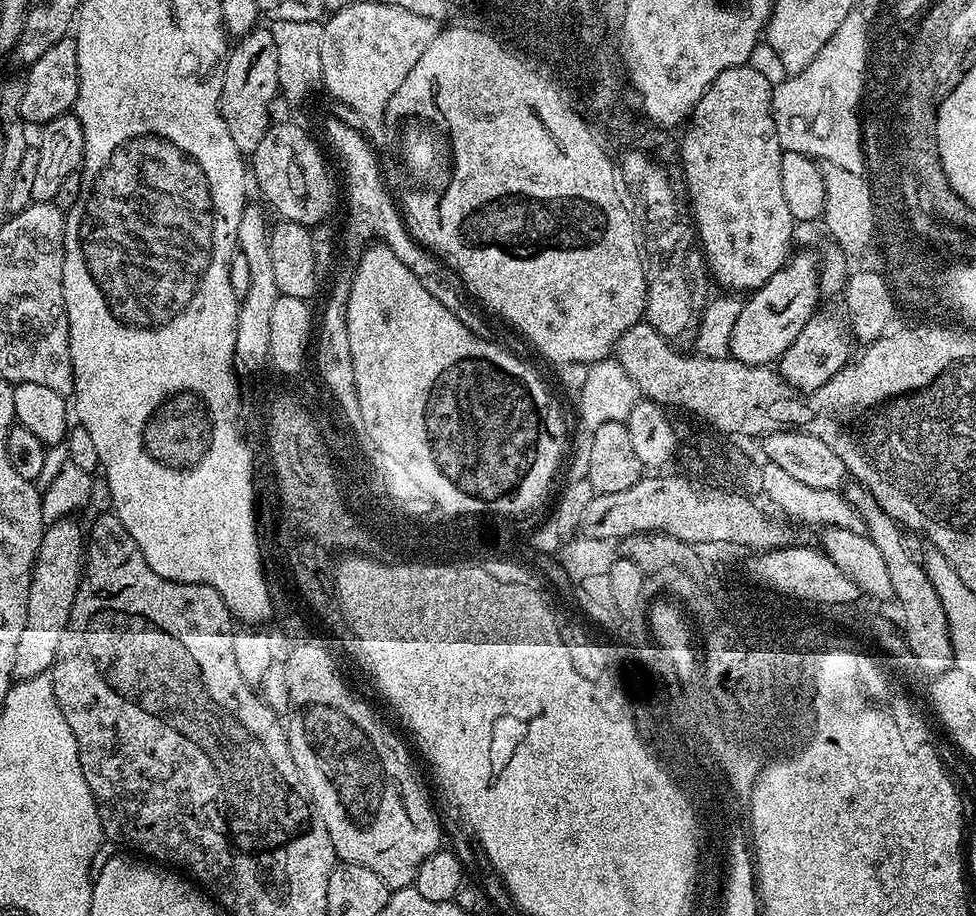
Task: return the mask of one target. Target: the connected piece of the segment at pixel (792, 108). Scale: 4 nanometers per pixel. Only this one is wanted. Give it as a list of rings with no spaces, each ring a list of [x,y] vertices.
[[[867,11],[855,15],[846,14],[846,18],[838,26],[838,30],[818,50],[818,54],[806,66],[806,70],[789,75],[788,80],[777,83],[772,89],[772,117],[778,130],[778,142],[785,152],[797,152],[803,156],[811,156],[816,162],[842,166],[842,170],[850,170],[850,174],[864,176],[864,144],[860,140],[862,116],[858,109],[862,104],[859,95],[861,68],[864,65],[864,28]]]

